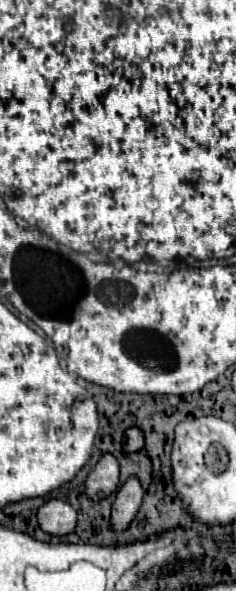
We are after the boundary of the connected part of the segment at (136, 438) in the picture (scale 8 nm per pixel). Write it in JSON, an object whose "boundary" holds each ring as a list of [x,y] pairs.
{"boundary":[[[129,427],[125,431],[125,439],[123,439],[123,449],[125,453],[133,453],[133,451],[139,451],[145,443],[145,437],[143,437],[143,431],[139,427]]]}

